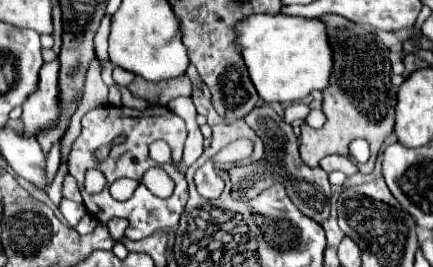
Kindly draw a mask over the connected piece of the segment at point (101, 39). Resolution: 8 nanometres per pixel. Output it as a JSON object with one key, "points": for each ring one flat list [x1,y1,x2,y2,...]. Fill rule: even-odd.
{"points":[[105,16,103,20,101,20,101,26,99,26,99,30,97,30,97,34,95,34,95,54,97,54,97,58,103,62,105,58,107,58,107,36,109,36,109,22,111,18,109,16]]}

